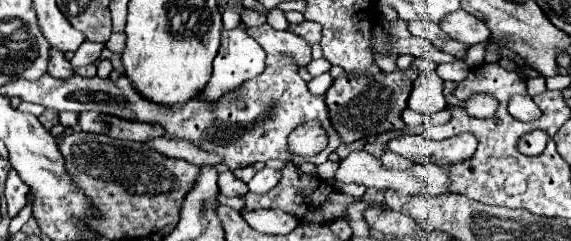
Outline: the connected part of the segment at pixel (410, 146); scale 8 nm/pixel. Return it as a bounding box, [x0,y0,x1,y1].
[386,132,478,164]

